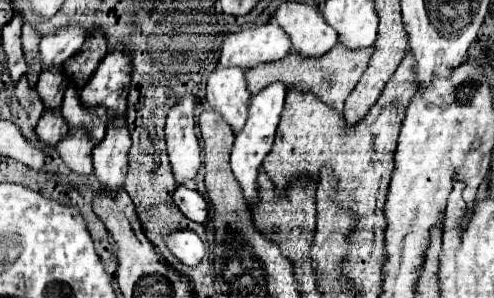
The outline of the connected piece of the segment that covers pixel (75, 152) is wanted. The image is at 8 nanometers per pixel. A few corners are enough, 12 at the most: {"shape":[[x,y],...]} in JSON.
{"shape":[[71,129],[57,151],[73,173],[89,177],[93,143]]}

